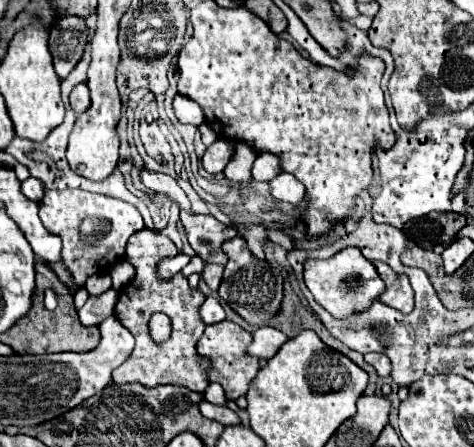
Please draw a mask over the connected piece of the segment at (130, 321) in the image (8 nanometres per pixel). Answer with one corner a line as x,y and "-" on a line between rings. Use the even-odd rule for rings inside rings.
142,229
128,239
126,259
136,269
136,277
128,285
125,285
122,291
118,291
119,297
114,315
134,335
136,349
112,373
112,379
118,385
122,385
122,383
142,383
146,387
184,385
198,393
204,393
204,389
210,385
208,373
212,369
212,361
208,361
208,357
200,357
196,353
196,341
202,337
204,327
206,327
204,321
198,317
198,307
204,303
206,297
198,289
196,291
190,289
186,277
182,277
180,273
170,281
162,281
156,275
158,261
162,257
174,257
176,253
178,253
178,249
168,237
164,237
156,231
150,231
150,229
-
154,311
166,313
172,319
172,327
174,327
172,337
162,345
156,345
148,333
148,319

